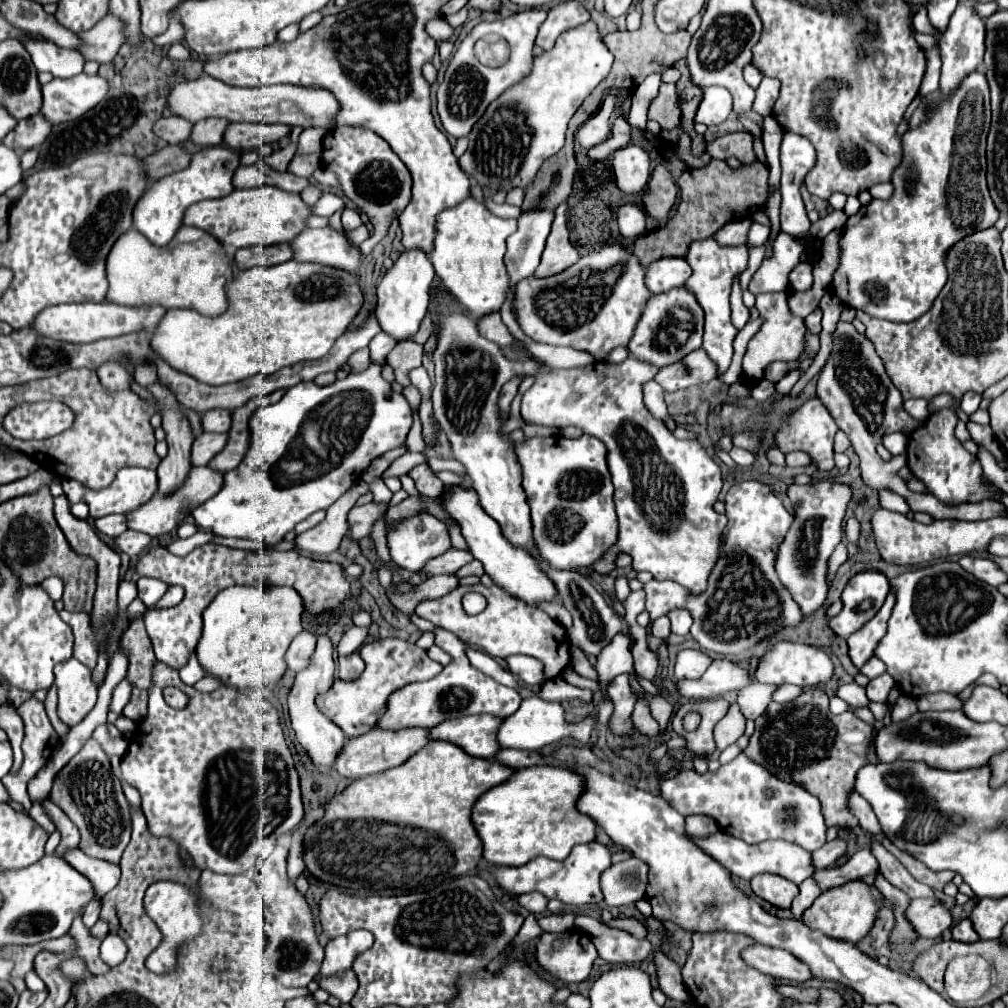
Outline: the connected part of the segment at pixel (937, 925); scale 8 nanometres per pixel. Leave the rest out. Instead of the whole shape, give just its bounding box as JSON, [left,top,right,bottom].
[906,899,952,939]

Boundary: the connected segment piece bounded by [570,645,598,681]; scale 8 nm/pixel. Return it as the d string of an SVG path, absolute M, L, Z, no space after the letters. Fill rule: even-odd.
M570 646L571 664L574 666L574 671L582 677L597 681L598 673L594 667L590 667L590 663L586 655L578 647Z

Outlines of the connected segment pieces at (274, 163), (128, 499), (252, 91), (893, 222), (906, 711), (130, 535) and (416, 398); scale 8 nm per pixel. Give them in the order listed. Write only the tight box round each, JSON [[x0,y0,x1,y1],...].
[[260,145,294,171],[62,467,158,519],[166,75,338,129],[832,71,998,321],[892,695,918,721],[114,531,150,559],[402,385,420,411]]

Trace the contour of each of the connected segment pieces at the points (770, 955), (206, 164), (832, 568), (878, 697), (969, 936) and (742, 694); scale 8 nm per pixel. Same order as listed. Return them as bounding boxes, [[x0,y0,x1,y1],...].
[[742,945,814,983],[132,145,240,245],[826,543,848,587],[866,673,894,701],[952,919,978,943],[736,682,777,719]]

